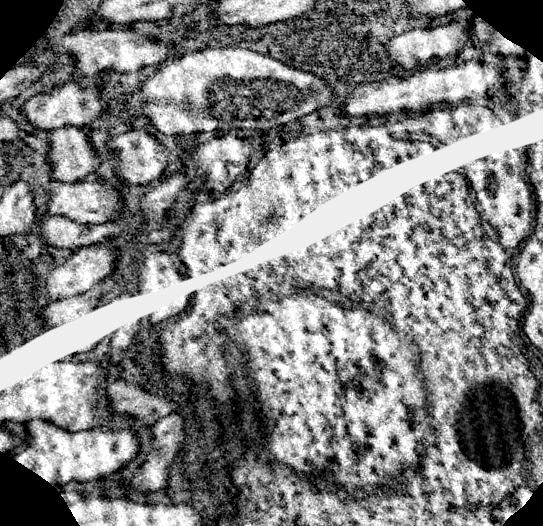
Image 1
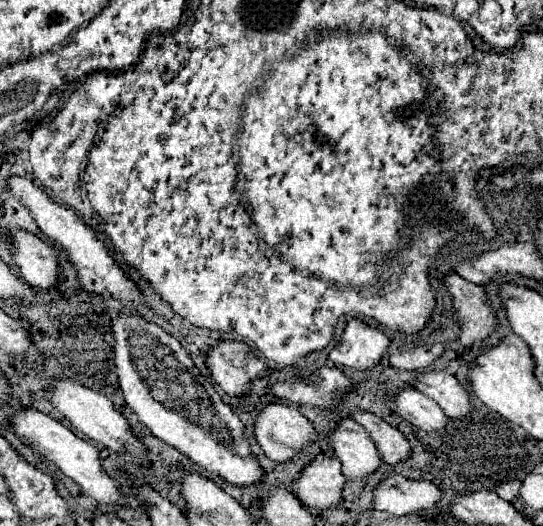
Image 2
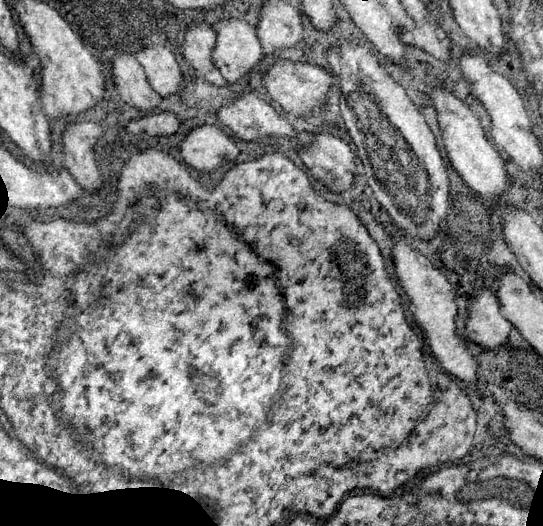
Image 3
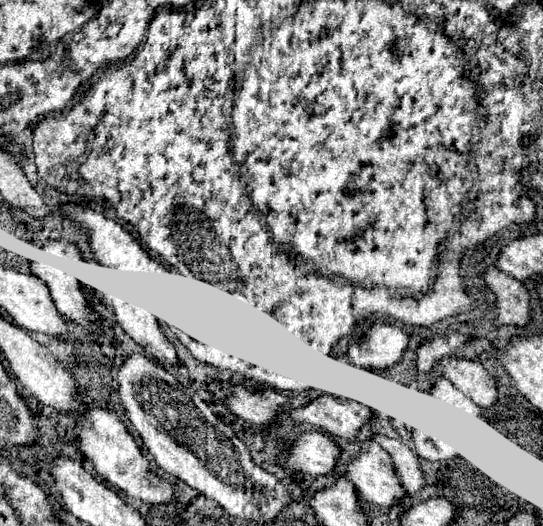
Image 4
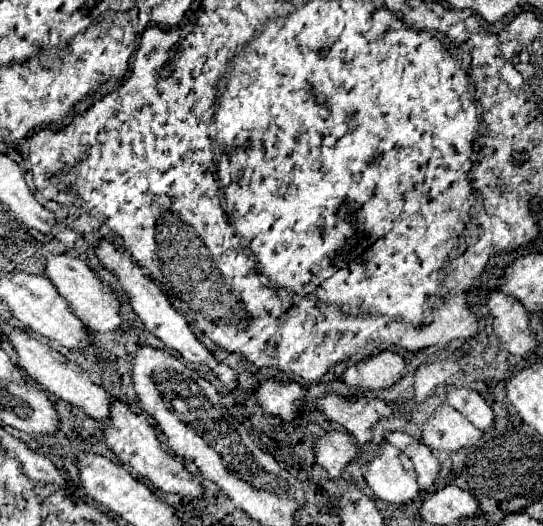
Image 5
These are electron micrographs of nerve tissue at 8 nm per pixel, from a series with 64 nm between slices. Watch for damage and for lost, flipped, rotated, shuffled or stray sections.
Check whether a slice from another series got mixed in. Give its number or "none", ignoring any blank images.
none

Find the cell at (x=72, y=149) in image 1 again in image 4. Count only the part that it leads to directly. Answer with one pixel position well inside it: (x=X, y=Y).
(x=338, y=509)

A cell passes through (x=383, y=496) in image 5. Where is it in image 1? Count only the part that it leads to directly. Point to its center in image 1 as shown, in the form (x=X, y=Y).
(x=91, y=203)

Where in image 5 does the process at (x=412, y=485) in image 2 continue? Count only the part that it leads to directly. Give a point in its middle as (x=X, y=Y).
(x=452, y=505)

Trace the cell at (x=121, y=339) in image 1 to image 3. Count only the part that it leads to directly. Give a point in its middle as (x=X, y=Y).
(x=165, y=123)

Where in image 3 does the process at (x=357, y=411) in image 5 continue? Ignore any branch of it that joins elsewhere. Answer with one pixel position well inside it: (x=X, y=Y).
(x=250, y=116)

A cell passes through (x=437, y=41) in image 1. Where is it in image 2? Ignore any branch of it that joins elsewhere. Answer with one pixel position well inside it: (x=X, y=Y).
(x=38, y=261)

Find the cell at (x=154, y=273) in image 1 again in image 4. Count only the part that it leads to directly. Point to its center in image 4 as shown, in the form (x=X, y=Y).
(x=383, y=347)

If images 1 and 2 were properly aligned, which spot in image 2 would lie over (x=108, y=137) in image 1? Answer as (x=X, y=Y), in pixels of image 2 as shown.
(x=271, y=456)

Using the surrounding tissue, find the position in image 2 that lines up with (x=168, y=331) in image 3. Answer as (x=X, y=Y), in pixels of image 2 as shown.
(x=352, y=169)

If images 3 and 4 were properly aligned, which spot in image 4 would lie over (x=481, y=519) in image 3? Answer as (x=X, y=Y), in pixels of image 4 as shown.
(x=1, y=71)

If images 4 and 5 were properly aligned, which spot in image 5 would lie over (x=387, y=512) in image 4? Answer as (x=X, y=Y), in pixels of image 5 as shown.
(x=391, y=503)

